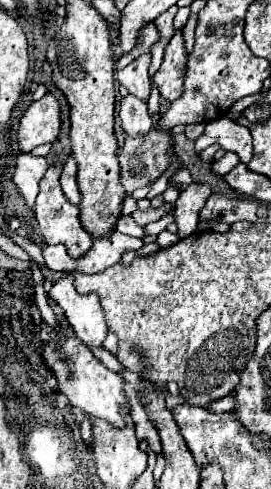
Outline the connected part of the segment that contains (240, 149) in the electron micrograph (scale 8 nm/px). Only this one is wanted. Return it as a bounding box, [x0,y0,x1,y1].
[195,117,253,163]

